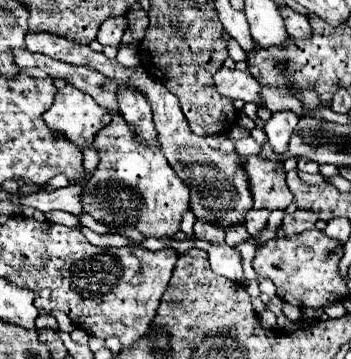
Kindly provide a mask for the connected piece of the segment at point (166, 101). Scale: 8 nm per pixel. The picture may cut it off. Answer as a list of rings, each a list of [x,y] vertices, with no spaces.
[[[29,33],[25,37],[25,45],[27,45],[27,51],[31,51],[31,53],[41,53],[41,55],[47,55],[47,57],[63,61],[63,63],[91,65],[95,71],[107,75],[109,79],[113,79],[121,85],[129,85],[129,87],[137,89],[139,93],[143,93],[147,97],[147,101],[151,103],[153,121],[155,121],[155,127],[159,133],[161,149],[167,157],[171,169],[179,175],[179,179],[191,191],[193,215],[207,223],[219,223],[219,227],[223,227],[223,229],[227,229],[229,225],[245,223],[245,215],[253,207],[253,199],[251,199],[251,189],[249,189],[249,177],[243,171],[243,157],[237,151],[223,155],[217,149],[211,149],[207,145],[205,137],[191,133],[191,129],[187,127],[187,119],[183,119],[179,99],[175,99],[175,95],[171,95],[171,91],[167,91],[167,87],[163,87],[163,83],[159,79],[147,75],[147,71],[143,71],[143,67],[123,67],[117,59],[111,61],[103,53],[95,53],[89,45],[67,41],[67,39],[51,35],[51,33]]]

